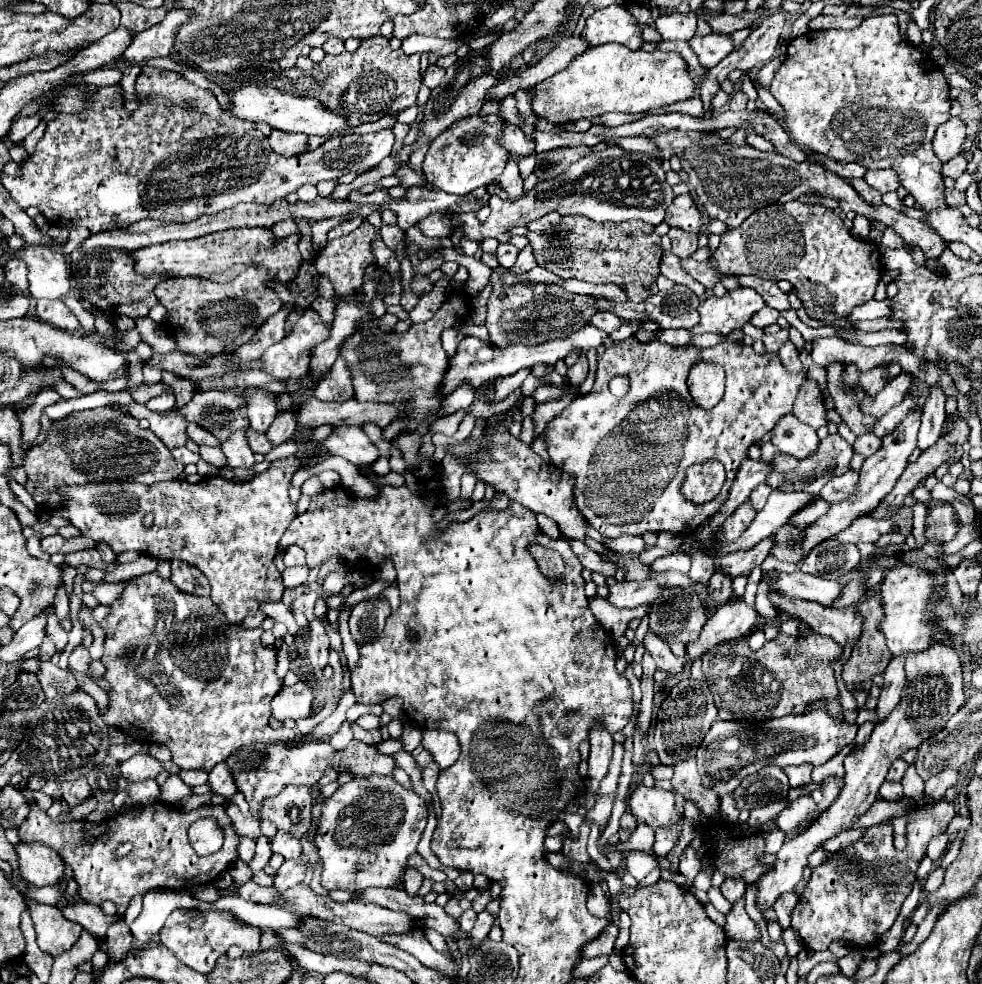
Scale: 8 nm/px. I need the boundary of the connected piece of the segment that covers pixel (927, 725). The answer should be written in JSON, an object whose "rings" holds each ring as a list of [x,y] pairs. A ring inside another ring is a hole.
{"rings":[[[932,644],[924,652],[908,652],[906,654],[906,678],[908,682],[902,688],[902,698],[898,706],[894,708],[894,712],[884,722],[876,724],[870,736],[870,742],[862,750],[854,750],[844,758],[846,778],[844,778],[840,796],[802,834],[784,842],[784,846],[778,850],[778,860],[774,864],[774,870],[770,870],[768,874],[760,878],[758,882],[760,890],[756,896],[756,902],[762,908],[774,906],[776,898],[782,892],[792,892],[798,886],[798,882],[802,880],[802,872],[808,866],[808,856],[816,852],[826,840],[838,836],[842,830],[856,824],[858,818],[870,810],[870,806],[878,798],[878,788],[882,786],[890,764],[902,752],[910,748],[918,748],[932,734],[940,732],[944,724],[950,720],[950,716],[956,714],[962,702],[966,700],[964,684],[962,684],[962,662],[952,646]]]}

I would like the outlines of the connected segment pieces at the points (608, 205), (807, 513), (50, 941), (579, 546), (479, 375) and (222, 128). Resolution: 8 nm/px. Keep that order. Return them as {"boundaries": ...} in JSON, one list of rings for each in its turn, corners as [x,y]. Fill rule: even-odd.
{"boundaries":[[[[608,146],[606,150],[592,150],[588,156],[576,160],[576,164],[566,166],[562,170],[562,174],[558,174],[556,178],[538,182],[520,200],[510,202],[510,200],[502,200],[498,194],[492,194],[492,200],[490,200],[492,214],[484,224],[478,222],[474,212],[468,212],[468,214],[456,214],[452,218],[452,228],[462,224],[464,226],[464,230],[462,230],[464,236],[468,236],[470,240],[482,240],[486,236],[498,236],[498,234],[502,234],[506,230],[516,228],[516,226],[526,226],[528,222],[538,220],[538,218],[546,216],[548,212],[560,212],[562,216],[582,214],[582,216],[588,216],[588,218],[592,218],[596,222],[606,222],[606,220],[608,222],[624,222],[624,220],[636,218],[636,220],[644,220],[648,224],[660,224],[664,220],[664,210],[670,206],[672,200],[674,200],[674,192],[666,184],[664,170],[662,170],[662,166],[660,166],[660,162],[656,158],[652,158],[646,152],[626,152],[620,146]]],[[[818,496],[816,500],[806,506],[804,510],[800,510],[796,516],[792,516],[792,520],[788,524],[796,524],[796,528],[808,528],[808,524],[815,522],[821,515],[825,514],[824,512],[824,501]]],[[[32,902],[32,920],[38,936],[38,946],[52,956],[58,956],[72,948],[78,940],[82,926],[68,920],[60,908]]],[[[574,540],[572,542],[572,550],[580,558],[582,566],[588,568],[590,572],[600,572],[604,578],[616,574],[616,568],[612,568],[612,564],[608,564],[608,560],[600,560],[600,554],[592,552],[584,542],[576,542]]],[[[586,326],[580,332],[574,332],[572,336],[548,340],[540,344],[516,344],[516,346],[508,346],[504,350],[492,350],[486,342],[478,340],[478,338],[464,338],[458,344],[458,350],[454,356],[450,356],[450,368],[448,374],[442,380],[442,394],[450,394],[456,386],[460,384],[470,384],[476,390],[482,388],[482,384],[498,378],[498,376],[510,376],[514,372],[518,372],[520,368],[526,366],[534,366],[535,364],[555,365],[559,360],[563,360],[569,352],[580,352],[586,354],[588,350],[598,348],[604,340],[608,338],[606,332],[600,332],[598,328]]],[[[142,66],[136,78],[138,108],[128,112],[124,108],[122,86],[98,88],[96,100],[88,112],[58,114],[46,124],[46,132],[34,148],[34,154],[20,166],[20,176],[2,174],[4,188],[18,202],[20,208],[36,206],[40,214],[62,228],[84,226],[90,232],[114,230],[116,226],[130,226],[142,218],[160,222],[192,222],[204,214],[216,214],[234,208],[240,202],[272,204],[296,192],[302,184],[318,184],[320,180],[336,180],[348,172],[364,172],[380,164],[392,152],[392,128],[374,134],[346,134],[332,136],[316,150],[300,156],[284,158],[268,146],[266,136],[248,120],[234,118],[232,112],[222,110],[210,90],[198,88],[178,72]],[[166,100],[172,104],[168,106]]]]}

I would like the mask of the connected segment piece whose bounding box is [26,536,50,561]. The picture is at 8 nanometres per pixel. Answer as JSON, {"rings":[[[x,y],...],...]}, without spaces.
{"rings":[[[32,536],[27,539],[26,548],[27,548],[30,555],[32,555],[38,559],[43,559],[43,560],[47,561],[50,559],[50,556],[49,556],[49,554],[45,553],[41,549],[40,541],[41,540],[38,537]]]}

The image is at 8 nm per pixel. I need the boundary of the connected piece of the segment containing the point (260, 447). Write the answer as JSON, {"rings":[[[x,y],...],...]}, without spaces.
{"rings":[[[246,428],[246,438],[248,438],[248,444],[252,448],[252,452],[260,452],[260,454],[266,454],[272,450],[272,444],[268,442],[266,434],[256,434],[252,428]]]}

